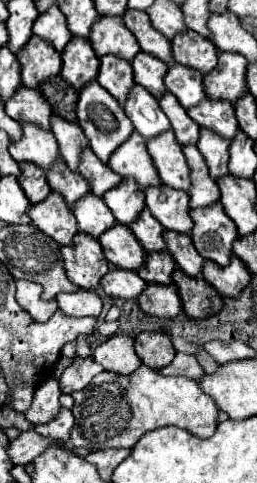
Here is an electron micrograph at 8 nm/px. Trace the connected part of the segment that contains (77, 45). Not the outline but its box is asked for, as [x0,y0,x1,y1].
[60,36,100,90]

